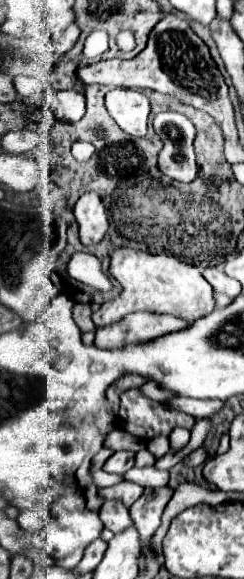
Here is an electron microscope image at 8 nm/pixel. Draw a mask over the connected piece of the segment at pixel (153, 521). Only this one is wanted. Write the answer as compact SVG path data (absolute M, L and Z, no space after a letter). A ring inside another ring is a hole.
M169 486L145 488L141 498L129 508L131 520L135 522L135 528L139 530L143 542L147 542L159 528L163 508L171 500L171 496L173 496L173 488L169 488Z

